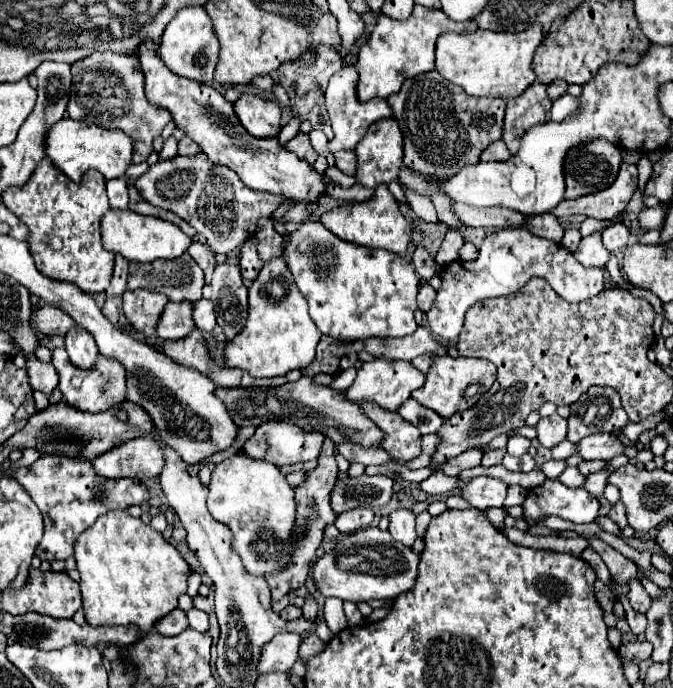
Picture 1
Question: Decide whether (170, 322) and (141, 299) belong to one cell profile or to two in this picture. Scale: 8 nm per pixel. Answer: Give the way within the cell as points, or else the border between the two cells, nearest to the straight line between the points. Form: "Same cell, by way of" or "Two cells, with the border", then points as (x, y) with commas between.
Two cells, with the border (163, 342), (157, 335), (157, 327), (164, 308), (169, 301)

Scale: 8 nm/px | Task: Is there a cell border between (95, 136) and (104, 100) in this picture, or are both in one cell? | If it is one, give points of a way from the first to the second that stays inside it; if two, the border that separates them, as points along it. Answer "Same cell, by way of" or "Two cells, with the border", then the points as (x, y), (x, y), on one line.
Two cells, with the border (72, 118), (72, 120), (96, 124), (96, 126), (101, 126), (102, 128), (116, 129), (124, 134)

